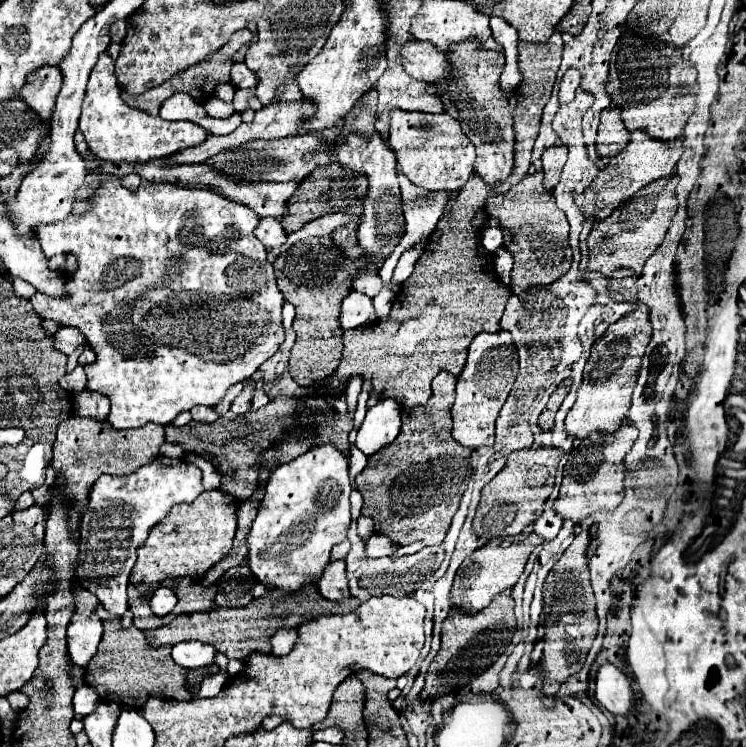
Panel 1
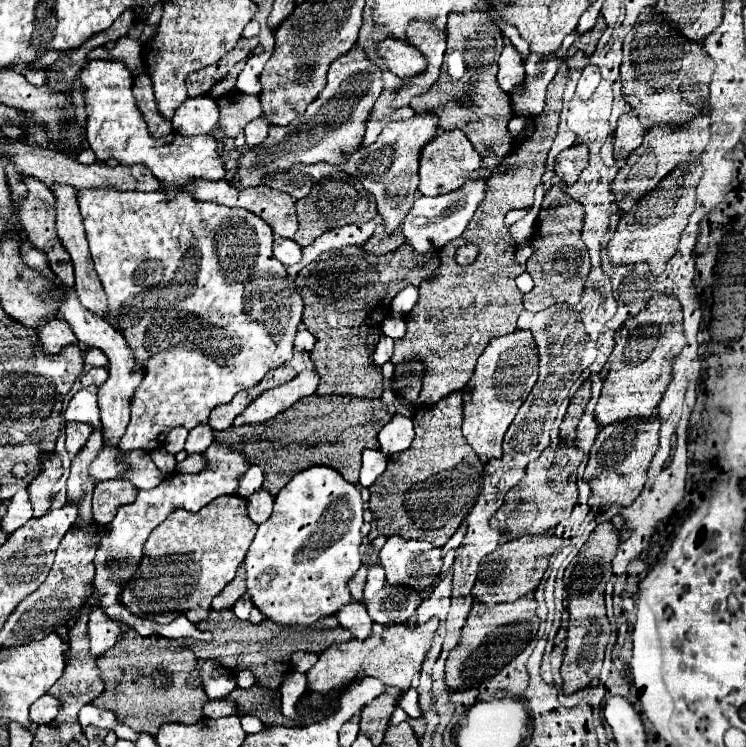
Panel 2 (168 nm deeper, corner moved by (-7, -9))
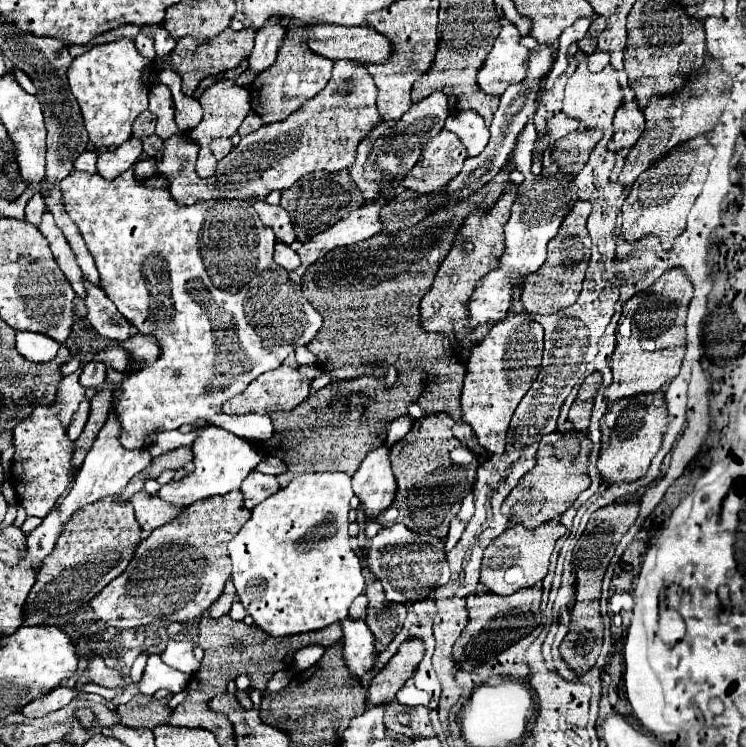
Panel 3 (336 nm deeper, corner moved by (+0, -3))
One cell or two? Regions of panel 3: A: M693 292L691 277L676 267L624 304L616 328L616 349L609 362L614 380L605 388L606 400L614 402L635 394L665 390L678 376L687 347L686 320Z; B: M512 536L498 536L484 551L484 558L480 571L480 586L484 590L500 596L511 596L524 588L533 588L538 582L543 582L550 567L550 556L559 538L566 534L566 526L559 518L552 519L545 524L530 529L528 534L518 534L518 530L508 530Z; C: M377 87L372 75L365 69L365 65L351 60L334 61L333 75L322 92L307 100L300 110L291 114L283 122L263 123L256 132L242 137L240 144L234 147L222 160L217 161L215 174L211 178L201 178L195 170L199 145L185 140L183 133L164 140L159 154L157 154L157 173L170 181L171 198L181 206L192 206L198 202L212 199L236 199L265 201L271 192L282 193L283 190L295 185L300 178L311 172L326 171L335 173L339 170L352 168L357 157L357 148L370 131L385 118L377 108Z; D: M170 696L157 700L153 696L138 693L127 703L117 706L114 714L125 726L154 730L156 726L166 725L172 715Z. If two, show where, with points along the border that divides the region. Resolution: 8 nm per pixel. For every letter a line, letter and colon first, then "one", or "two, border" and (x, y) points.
A: one
B: one
C: one
D: one

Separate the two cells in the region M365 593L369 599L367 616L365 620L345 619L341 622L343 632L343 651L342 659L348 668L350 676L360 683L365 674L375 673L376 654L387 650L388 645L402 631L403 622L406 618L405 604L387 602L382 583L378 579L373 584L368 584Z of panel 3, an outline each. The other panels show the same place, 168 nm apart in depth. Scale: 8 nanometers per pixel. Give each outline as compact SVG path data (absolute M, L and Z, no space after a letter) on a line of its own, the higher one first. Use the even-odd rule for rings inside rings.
M378 579L366 586L365 593L369 599L366 625L376 641L378 653L382 653L402 631L407 608L405 604L392 605L387 602L382 583Z
M345 619L341 622L343 632L342 659L350 676L360 683L365 674L375 673L378 651L376 641L365 620Z

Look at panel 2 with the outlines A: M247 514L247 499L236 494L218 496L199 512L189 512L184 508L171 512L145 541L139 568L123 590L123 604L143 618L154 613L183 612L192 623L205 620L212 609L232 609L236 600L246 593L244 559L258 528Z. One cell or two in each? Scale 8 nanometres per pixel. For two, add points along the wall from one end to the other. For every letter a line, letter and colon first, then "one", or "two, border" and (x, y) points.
A: two, border (243, 563), (235, 570), (234, 576), (212, 598), (210, 603), (212, 608)

